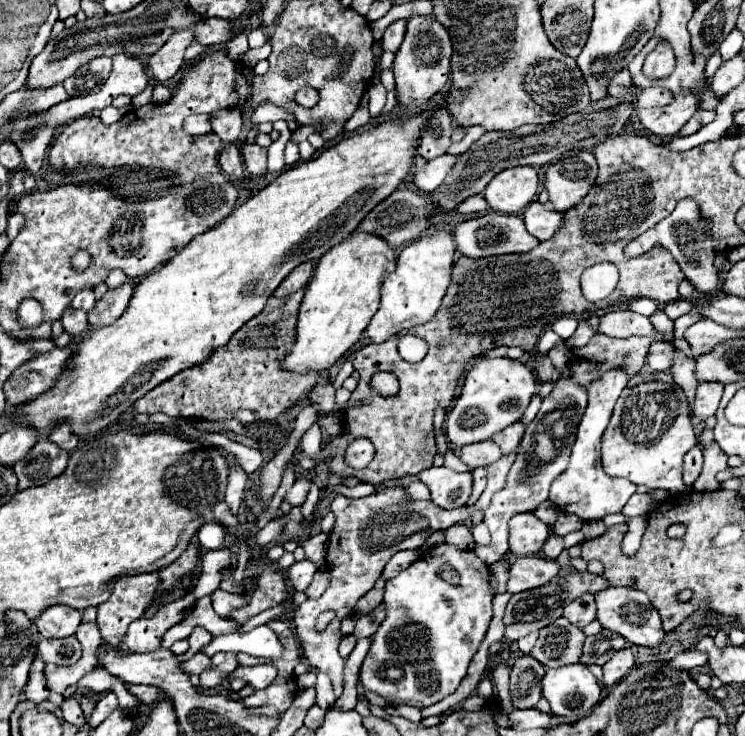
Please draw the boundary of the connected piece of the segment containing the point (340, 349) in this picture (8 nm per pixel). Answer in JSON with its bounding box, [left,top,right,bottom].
[283,233,395,373]

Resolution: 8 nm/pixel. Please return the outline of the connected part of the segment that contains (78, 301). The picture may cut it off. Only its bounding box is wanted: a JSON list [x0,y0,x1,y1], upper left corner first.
[71,289,95,313]

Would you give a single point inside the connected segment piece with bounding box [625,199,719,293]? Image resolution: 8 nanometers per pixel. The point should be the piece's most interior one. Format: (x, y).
(684, 233)

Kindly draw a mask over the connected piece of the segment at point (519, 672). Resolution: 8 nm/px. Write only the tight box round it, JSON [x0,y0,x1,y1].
[511,655,545,709]

